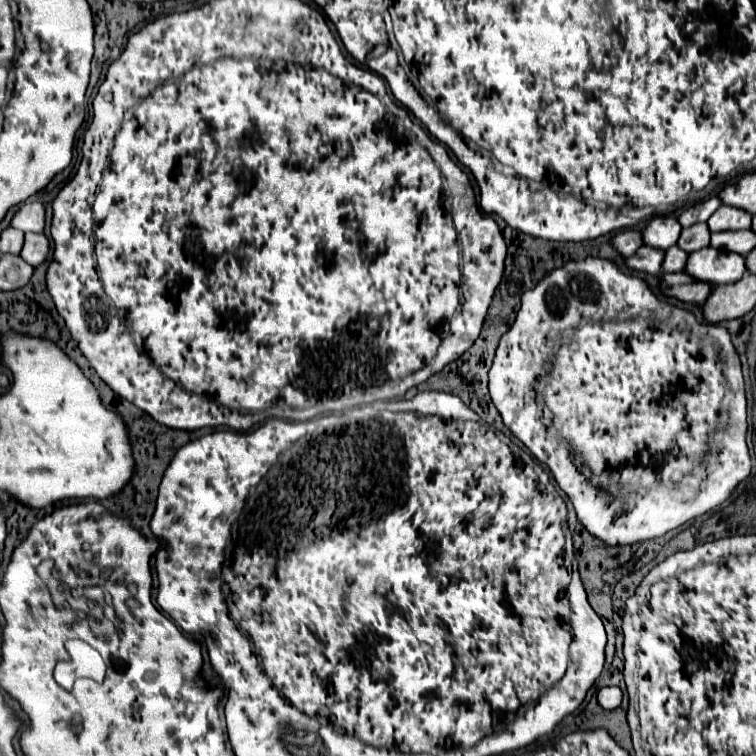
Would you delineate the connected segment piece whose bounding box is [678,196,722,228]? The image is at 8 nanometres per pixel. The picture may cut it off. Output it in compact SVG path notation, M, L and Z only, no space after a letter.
M712 196L712 198L704 200L704 202L696 202L696 204L690 206L688 210L684 210L684 212L678 216L678 220L680 220L680 224L682 224L684 228L688 228L688 226L692 226L692 224L696 224L696 222L706 222L720 206L722 206L722 200L720 200L718 196Z

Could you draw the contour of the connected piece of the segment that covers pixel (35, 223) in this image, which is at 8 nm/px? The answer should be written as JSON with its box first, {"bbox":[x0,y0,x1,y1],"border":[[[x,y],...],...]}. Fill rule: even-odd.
{"bbox":[12,202,46,232],"border":[[[26,202],[12,218],[12,228],[22,232],[42,232],[46,224],[46,210],[42,202]]]}

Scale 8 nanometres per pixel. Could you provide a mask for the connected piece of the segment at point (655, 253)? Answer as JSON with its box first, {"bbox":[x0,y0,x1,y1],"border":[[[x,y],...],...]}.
{"bbox":[626,246,664,274],"border":[[[650,246],[640,248],[636,256],[626,260],[628,268],[638,270],[638,272],[648,272],[648,274],[658,274],[662,270],[662,262],[664,262],[664,250],[650,248]]]}

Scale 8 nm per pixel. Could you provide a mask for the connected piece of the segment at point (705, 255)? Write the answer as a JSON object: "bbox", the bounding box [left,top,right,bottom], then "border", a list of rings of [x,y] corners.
{"bbox":[686,246,746,284],"border":[[[708,246],[690,254],[686,272],[700,282],[728,284],[740,280],[746,274],[746,258],[736,252]]]}

